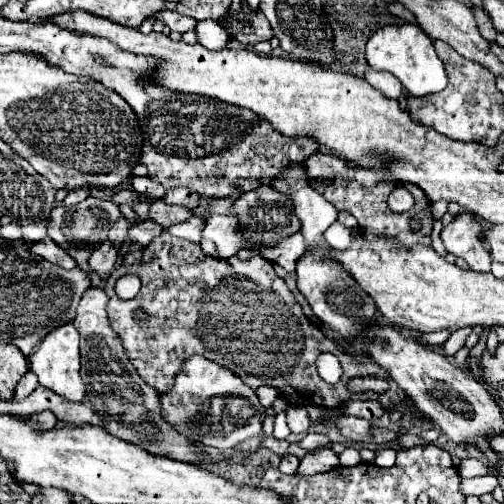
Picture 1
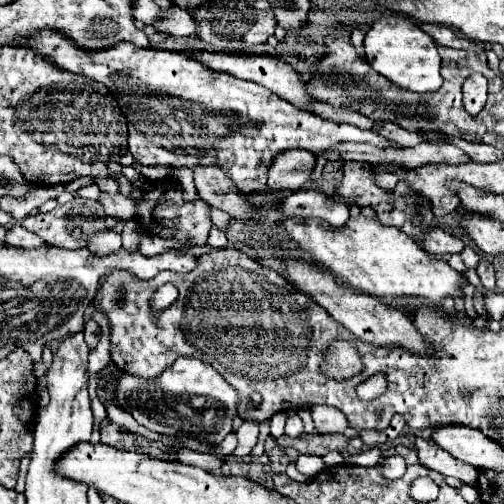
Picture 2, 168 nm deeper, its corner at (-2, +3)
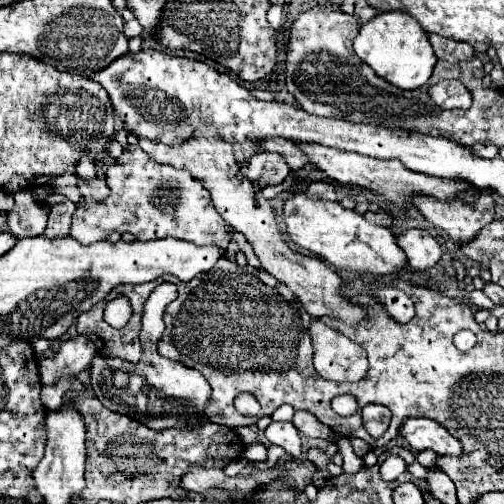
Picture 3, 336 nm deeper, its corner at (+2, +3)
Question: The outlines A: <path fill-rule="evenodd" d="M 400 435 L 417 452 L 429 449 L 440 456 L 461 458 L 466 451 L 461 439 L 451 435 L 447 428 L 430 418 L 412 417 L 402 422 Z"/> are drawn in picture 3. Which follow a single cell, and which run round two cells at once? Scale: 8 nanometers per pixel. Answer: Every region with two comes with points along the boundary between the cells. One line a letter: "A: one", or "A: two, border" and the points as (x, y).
A: one

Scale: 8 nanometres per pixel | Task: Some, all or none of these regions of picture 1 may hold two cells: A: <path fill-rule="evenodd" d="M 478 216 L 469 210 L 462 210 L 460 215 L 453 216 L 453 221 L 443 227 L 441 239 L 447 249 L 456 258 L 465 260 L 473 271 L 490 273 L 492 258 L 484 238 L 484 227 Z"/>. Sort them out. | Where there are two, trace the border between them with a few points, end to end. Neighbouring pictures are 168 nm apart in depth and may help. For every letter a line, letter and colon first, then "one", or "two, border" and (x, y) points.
A: one

